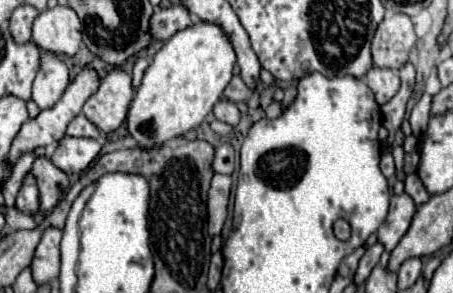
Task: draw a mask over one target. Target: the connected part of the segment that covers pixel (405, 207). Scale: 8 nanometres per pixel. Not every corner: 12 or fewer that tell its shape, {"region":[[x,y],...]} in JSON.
{"region":[[407,194],[391,198],[377,240],[387,252],[409,230],[415,204]]}

